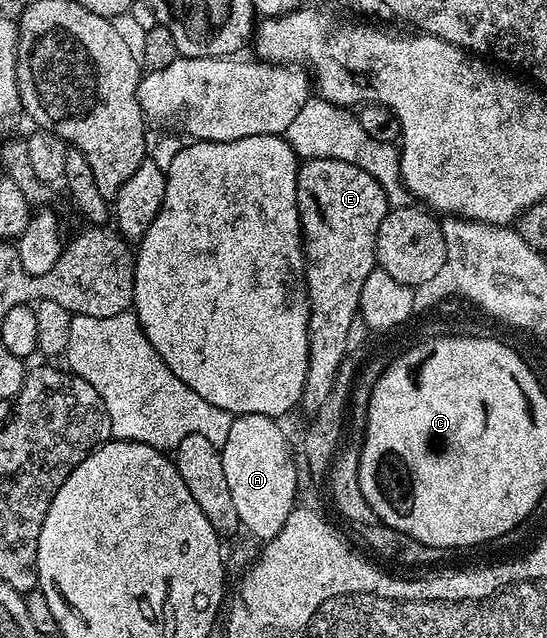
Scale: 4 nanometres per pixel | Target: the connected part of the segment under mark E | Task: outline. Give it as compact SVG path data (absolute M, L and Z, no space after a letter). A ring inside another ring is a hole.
M317 158L302 161L299 165L297 210L299 211L299 228L303 232L307 300L311 304L309 370L305 378L301 408L302 411L307 411L307 414L314 414L321 406L321 402L329 398L329 390L333 390L337 368L345 358L348 329L359 311L361 288L365 286L365 278L369 278L369 274L377 266L375 263L377 230L381 230L381 222L389 211L389 205L385 190L381 190L377 178L373 178L373 174L365 174L361 166L353 166L349 162L341 162L333 158Z

